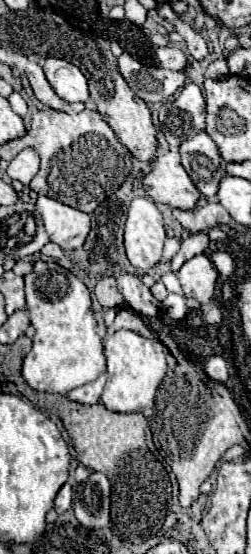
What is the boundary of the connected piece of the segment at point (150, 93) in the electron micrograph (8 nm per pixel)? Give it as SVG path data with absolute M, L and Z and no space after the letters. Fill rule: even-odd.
M123 53L117 63L129 87L145 103L159 103L175 95L187 81L187 67L181 71L165 71L163 67L147 67L135 61L129 53Z

